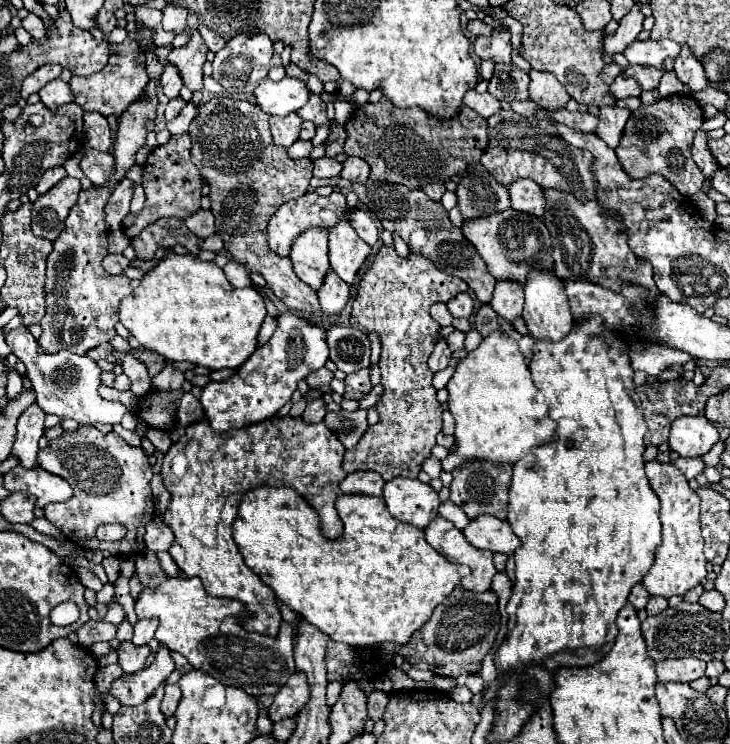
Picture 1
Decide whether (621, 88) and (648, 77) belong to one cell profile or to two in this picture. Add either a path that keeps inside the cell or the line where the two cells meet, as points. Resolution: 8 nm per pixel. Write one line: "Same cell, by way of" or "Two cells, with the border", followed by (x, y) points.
Two cells, with the border (622, 75), (624, 77), (633, 78), (633, 80), (636, 80), (639, 83), (639, 86), (641, 87), (642, 91)

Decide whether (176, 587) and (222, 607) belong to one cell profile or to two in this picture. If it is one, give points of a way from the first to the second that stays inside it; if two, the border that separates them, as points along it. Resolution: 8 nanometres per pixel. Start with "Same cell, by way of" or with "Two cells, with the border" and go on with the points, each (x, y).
Same cell, by way of (194, 612), (223, 609)

